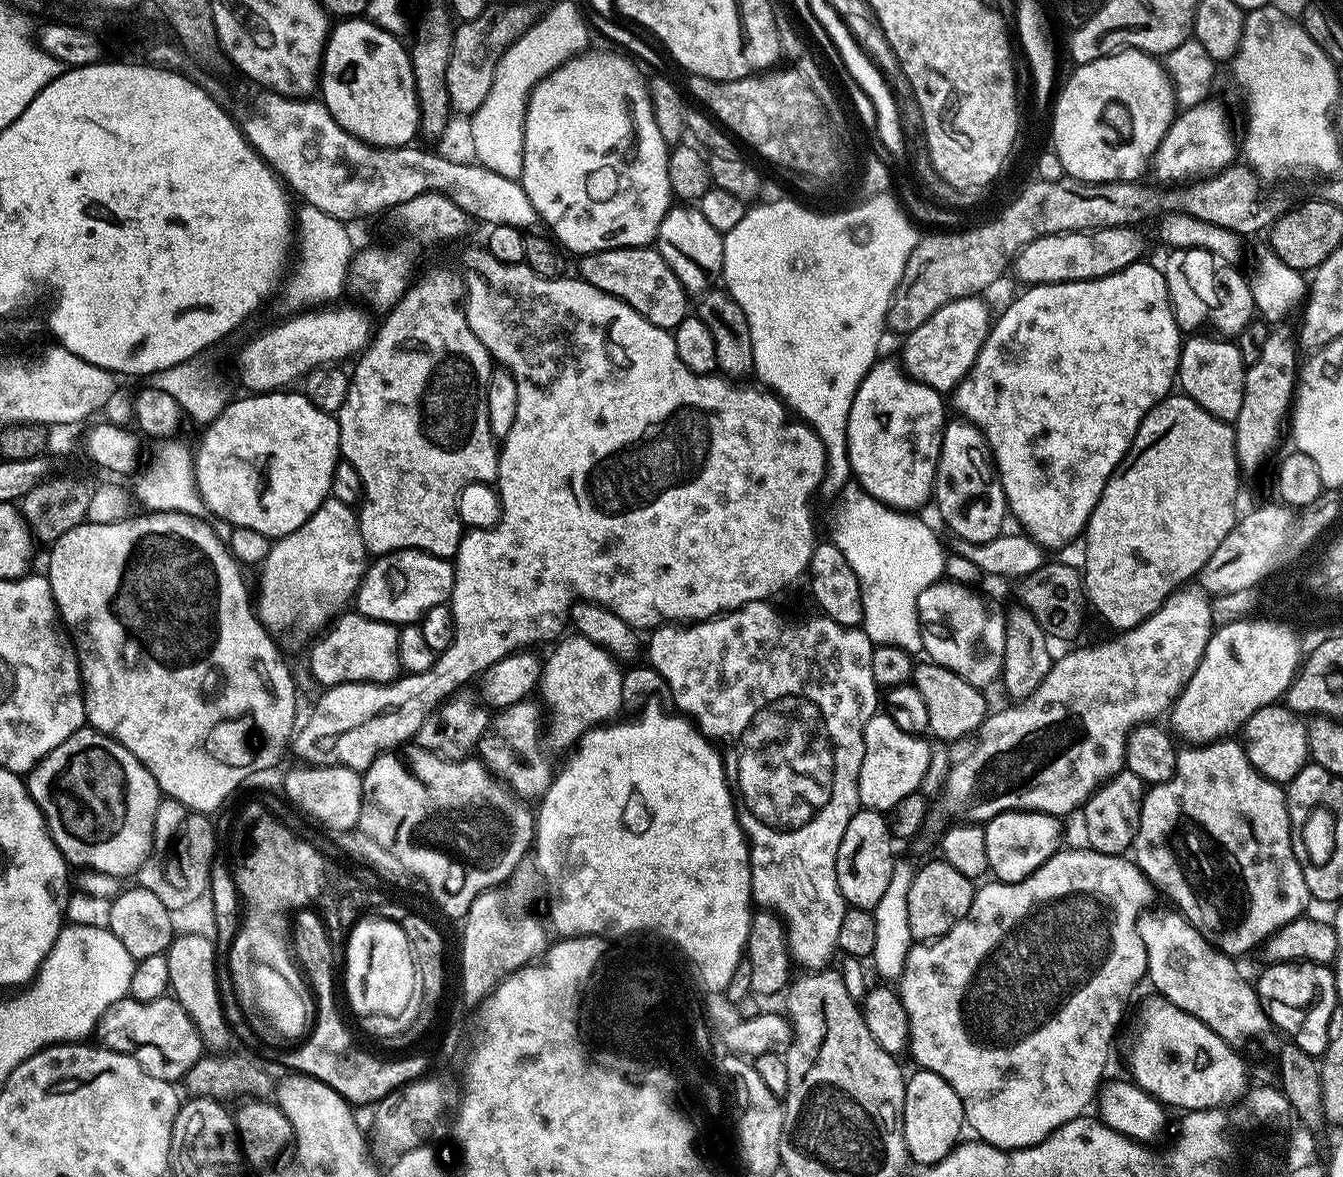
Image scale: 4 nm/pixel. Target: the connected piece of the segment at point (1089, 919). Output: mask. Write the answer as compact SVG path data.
M1087 846L1081 848L1072 848L1055 852L1049 860L1042 866L1038 866L1038 870L1034 870L1034 874L1030 874L1026 878L1022 878L1022 882L1017 884L1001 884L999 882L991 882L992 884L981 883L976 888L976 896L972 899L970 910L963 916L961 920L945 936L940 936L936 940L927 942L913 943L912 949L908 951L908 957L904 962L904 973L898 977L898 991L900 1000L904 1004L904 1009L908 1015L908 1047L907 1051L912 1052L912 1056L917 1060L919 1067L926 1072L938 1074L938 1078L942 1078L946 1082L950 1082L950 1086L954 1090L954 1094L958 1094L958 1098L962 1102L962 1110L964 1111L964 1122L969 1129L973 1128L975 1135L983 1140L985 1144L993 1144L996 1148L1011 1150L1014 1148L1029 1148L1035 1144L1041 1144L1048 1135L1054 1130L1058 1130L1066 1122L1070 1122L1074 1118L1085 1115L1089 1111L1090 1105L1096 1097L1096 1093L1105 1079L1104 1067L1108 1064L1108 1051L1112 1048L1112 1039L1116 1036L1116 1027L1120 1024L1120 1019L1124 1016L1124 999L1131 994L1136 988L1136 983L1141 979L1145 979L1148 970L1148 959L1146 958L1146 946L1140 937L1140 918L1145 915L1148 903L1152 900L1152 892L1154 893L1154 885L1135 859L1129 858L1127 855L1111 856L1110 854L1098 854Z

